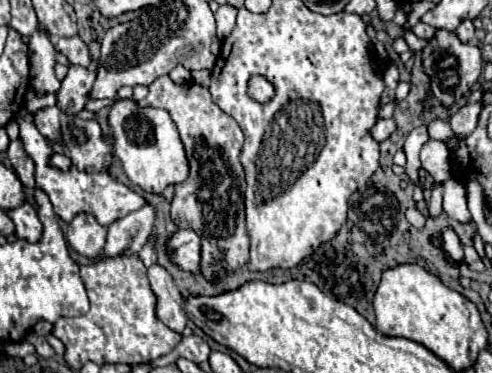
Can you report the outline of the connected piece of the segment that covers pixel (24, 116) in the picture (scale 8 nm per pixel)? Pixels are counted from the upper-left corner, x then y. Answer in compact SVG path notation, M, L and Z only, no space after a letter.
M22 109L18 113L16 121L20 125L20 139L24 143L24 149L36 163L36 189L42 189L48 195L48 199L52 199L52 207L62 221L70 223L76 215L90 213L96 217L96 221L100 225L110 225L116 219L120 219L120 217L128 215L130 211L136 211L144 205L144 199L138 193L128 189L124 183L118 183L110 173L82 173L74 167L70 171L62 173L60 169L50 167L48 159L50 159L52 149L46 143L46 139L38 133L38 129L34 129L32 113Z

